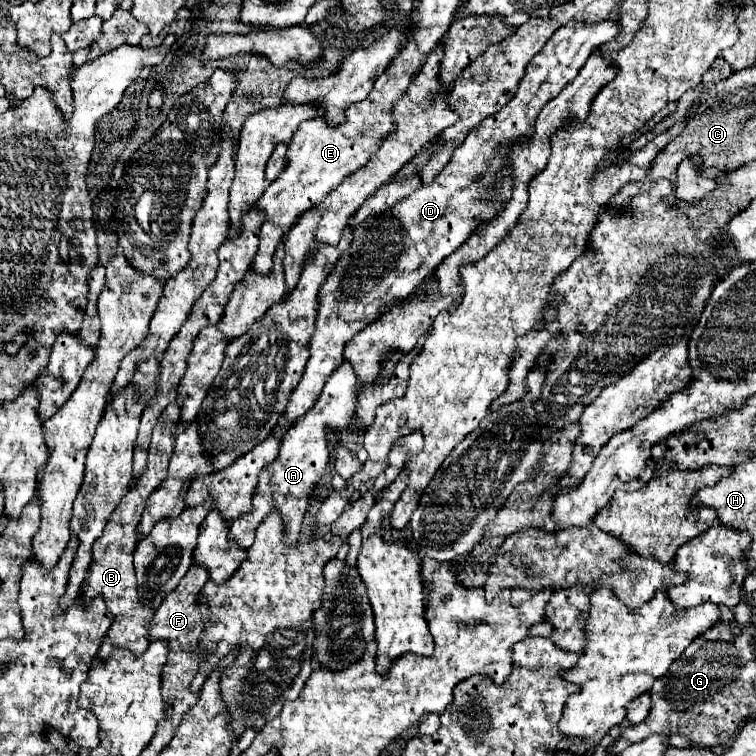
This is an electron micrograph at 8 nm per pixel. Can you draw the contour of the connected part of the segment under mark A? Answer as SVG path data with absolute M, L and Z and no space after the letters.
M343 362L339 366L339 370L335 370L335 374L331 374L331 378L327 380L315 406L287 430L287 434L281 440L279 456L275 458L275 462L261 470L259 480L257 480L255 498L253 498L253 508L243 518L231 522L229 542L237 544L239 548L249 548L255 538L255 528L261 524L261 520L269 512L277 510L285 524L285 542L289 546L295 546L295 542L299 540L303 516L307 512L309 496L311 496L315 484L323 478L327 464L329 464L329 448L331 446L327 446L325 428L331 426L333 430L339 430L339 428L345 428L355 418L355 410L357 410L355 384L357 384L357 378L355 378L353 366L349 362Z

